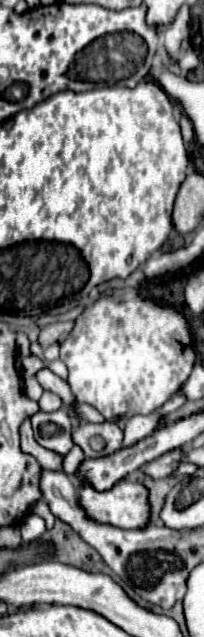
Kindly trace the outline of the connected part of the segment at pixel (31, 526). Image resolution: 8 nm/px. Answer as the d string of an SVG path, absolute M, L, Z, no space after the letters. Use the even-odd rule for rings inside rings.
M28 515L28 517L24 517L22 523L20 523L20 531L22 531L24 543L32 543L32 541L36 541L36 539L46 531L44 519L38 517L38 515Z

